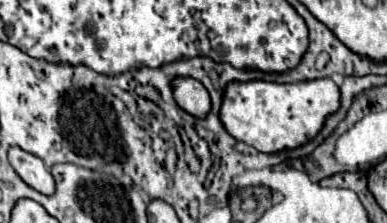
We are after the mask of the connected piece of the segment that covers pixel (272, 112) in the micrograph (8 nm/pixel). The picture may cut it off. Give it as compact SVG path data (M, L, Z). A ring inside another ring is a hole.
M332 78L304 80L294 84L278 84L264 80L230 82L224 88L220 122L238 142L254 146L258 152L278 152L298 148L312 140L324 120L340 108L340 90Z

